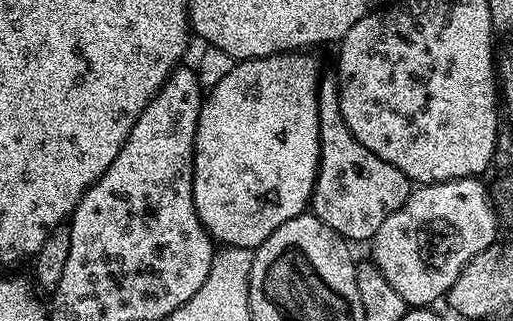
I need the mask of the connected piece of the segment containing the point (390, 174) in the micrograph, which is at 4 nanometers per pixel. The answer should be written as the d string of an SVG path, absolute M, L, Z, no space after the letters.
M323 75L319 79L319 172L309 204L313 214L348 241L370 241L385 225L385 217L403 208L412 190L412 180L401 169L381 161L353 137L339 104L338 78Z

